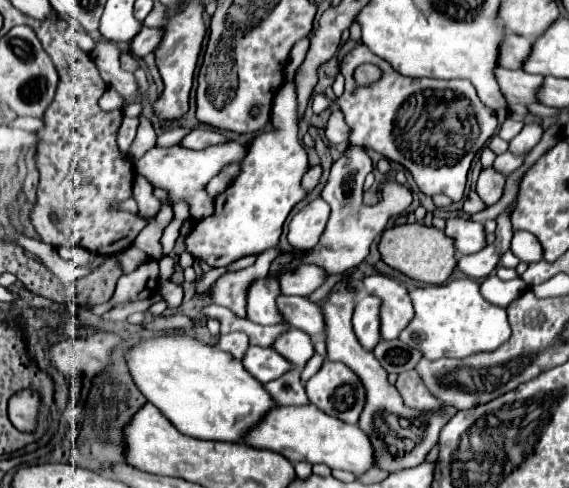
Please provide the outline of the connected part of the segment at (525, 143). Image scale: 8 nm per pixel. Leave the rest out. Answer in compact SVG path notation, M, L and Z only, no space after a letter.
M530 122L530 124L524 124L524 128L520 130L520 134L510 142L510 150L514 154L522 154L522 152L530 152L538 140L542 138L542 124L538 122Z

